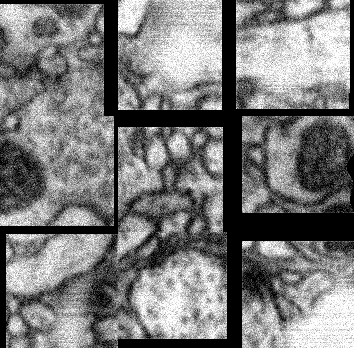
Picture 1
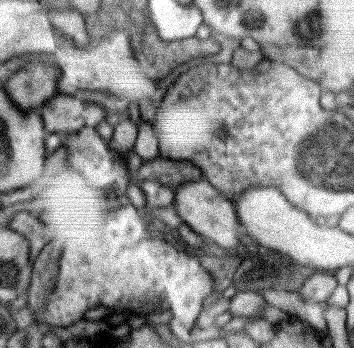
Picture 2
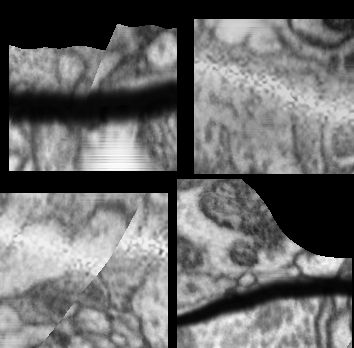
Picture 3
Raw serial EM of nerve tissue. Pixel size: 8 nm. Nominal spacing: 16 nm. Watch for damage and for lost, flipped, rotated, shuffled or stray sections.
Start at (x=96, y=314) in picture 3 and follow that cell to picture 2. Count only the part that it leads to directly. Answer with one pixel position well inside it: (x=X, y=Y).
(x=250, y=305)

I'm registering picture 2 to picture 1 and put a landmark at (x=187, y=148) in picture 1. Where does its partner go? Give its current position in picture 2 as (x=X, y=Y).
(x=115, y=138)

